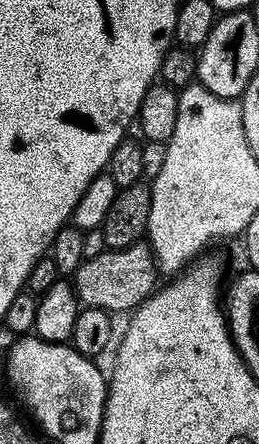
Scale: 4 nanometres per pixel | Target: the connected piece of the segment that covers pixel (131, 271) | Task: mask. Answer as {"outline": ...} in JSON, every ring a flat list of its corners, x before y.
{"outline":[[140,241,116,251,104,249,97,257,84,259,73,276,73,286,83,307,96,307,102,311,134,312,156,290,155,255,146,242]]}

